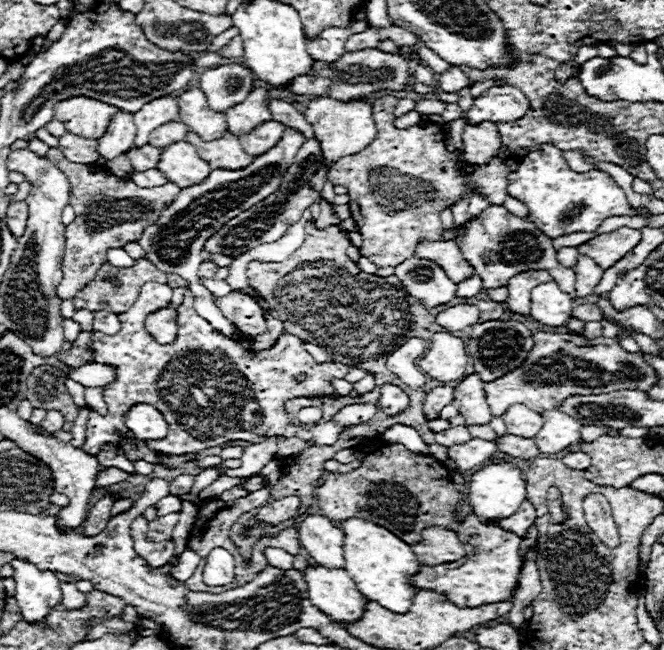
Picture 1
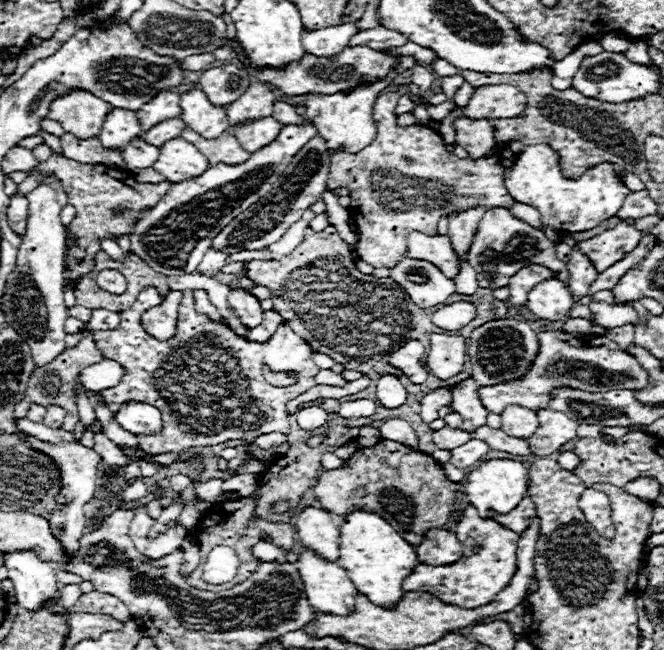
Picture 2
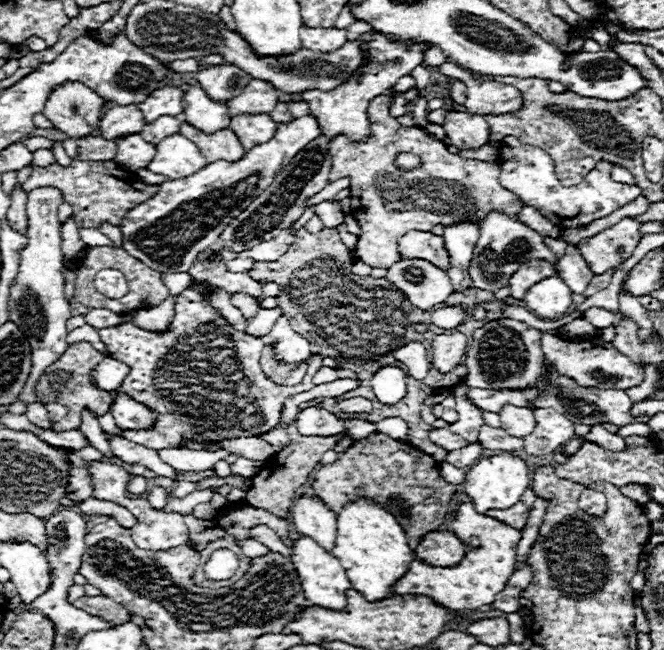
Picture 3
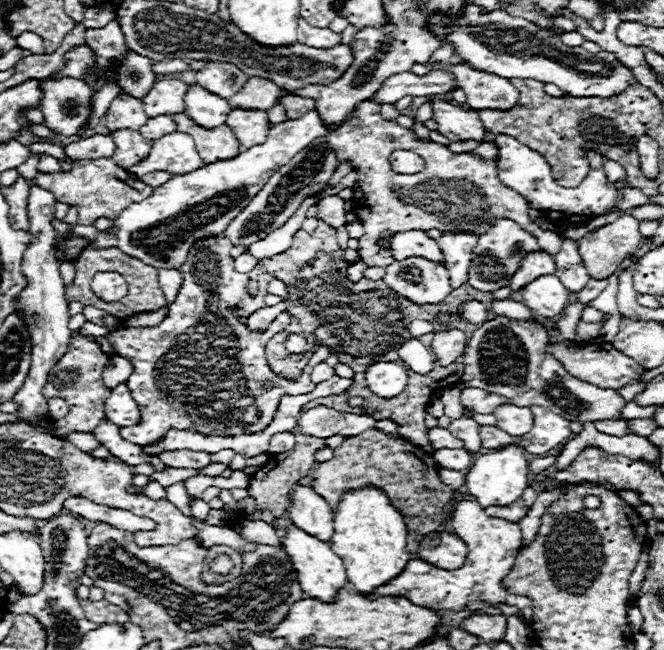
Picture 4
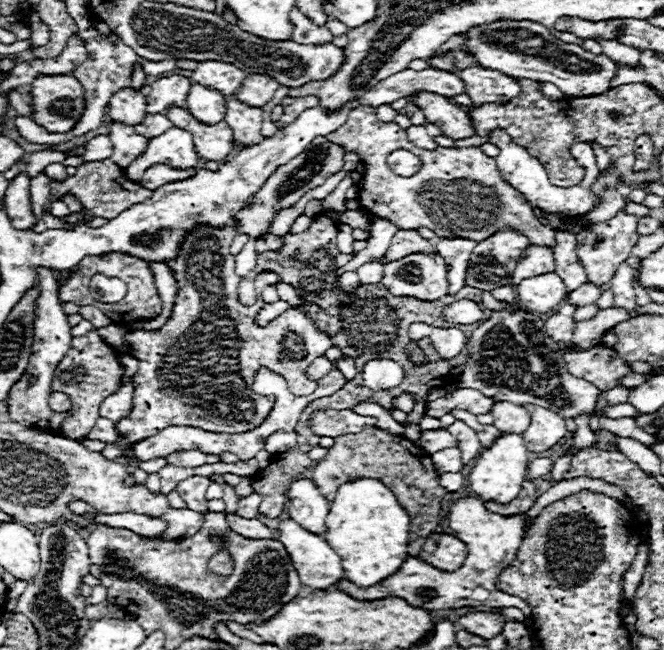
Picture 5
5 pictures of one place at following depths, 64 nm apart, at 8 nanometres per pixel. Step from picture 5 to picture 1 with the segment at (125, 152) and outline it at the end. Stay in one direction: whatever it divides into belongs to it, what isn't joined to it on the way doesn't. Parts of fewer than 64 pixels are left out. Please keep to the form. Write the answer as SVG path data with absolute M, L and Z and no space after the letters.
M150 144L142 146L140 150L128 150L128 152L126 152L126 156L130 158L132 168L134 168L136 172L146 172L146 170L156 168L160 154L162 154L162 150L150 146Z

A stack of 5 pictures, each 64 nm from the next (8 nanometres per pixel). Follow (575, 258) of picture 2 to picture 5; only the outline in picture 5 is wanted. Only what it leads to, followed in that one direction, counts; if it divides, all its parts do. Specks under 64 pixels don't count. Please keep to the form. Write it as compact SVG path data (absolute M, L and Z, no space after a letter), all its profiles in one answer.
M556 230L556 274L566 282L566 290L576 290L578 286L586 284L586 272L582 270L578 256L576 256L576 236L568 232Z

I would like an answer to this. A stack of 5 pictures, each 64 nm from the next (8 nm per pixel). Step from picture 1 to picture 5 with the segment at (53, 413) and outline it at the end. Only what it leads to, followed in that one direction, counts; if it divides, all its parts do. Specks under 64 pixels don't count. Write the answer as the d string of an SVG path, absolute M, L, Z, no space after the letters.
M52 394L50 396L50 408L54 408L56 412L68 412L70 410L70 398L66 398L66 394Z

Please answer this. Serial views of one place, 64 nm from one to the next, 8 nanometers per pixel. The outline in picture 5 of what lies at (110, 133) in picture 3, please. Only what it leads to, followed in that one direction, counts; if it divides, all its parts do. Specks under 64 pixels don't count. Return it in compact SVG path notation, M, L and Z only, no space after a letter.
M124 88L110 98L108 116L112 122L136 126L146 116L146 96L132 88Z

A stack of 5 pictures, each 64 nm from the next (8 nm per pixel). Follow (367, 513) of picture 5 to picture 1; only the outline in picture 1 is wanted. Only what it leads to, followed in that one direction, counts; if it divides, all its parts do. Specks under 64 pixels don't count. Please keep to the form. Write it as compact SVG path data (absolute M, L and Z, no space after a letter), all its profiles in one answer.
M350 518L342 524L344 530L344 568L350 574L350 578L356 582L358 590L370 598L372 602L378 602L380 606L388 608L390 612L404 614L410 610L416 588L410 584L414 574L418 574L418 558L412 552L412 546L402 542L398 536L390 534L390 530L366 522L362 518Z

